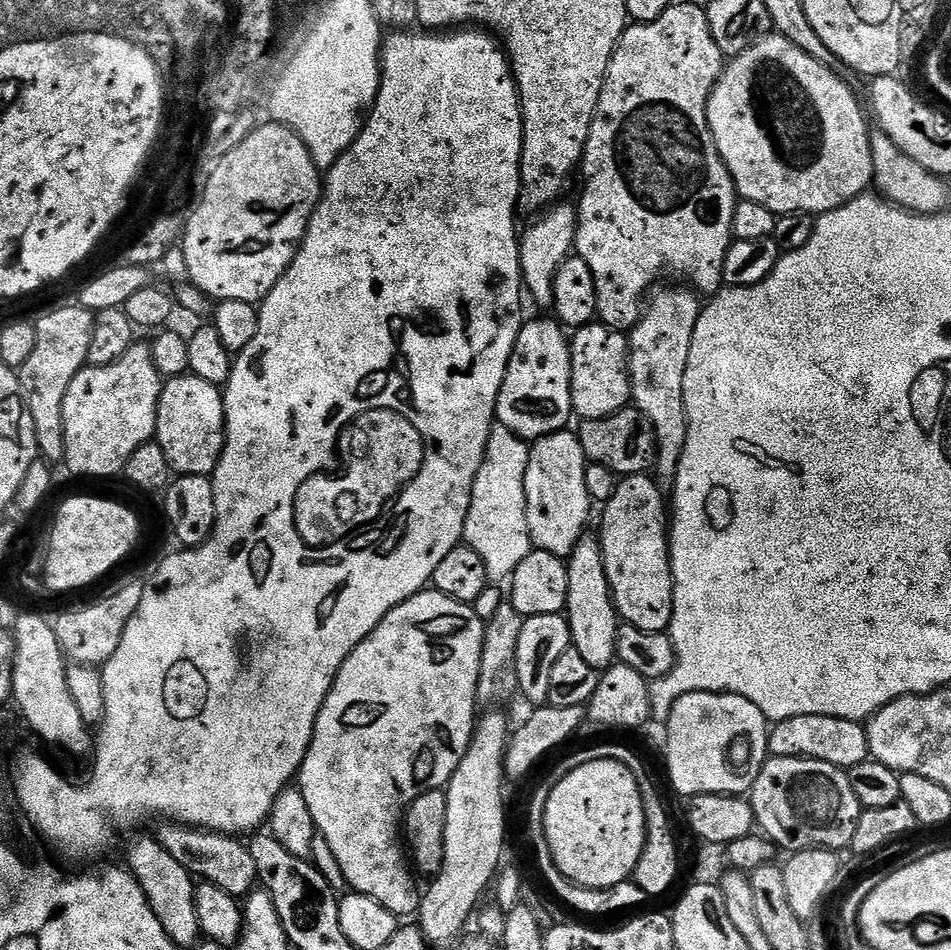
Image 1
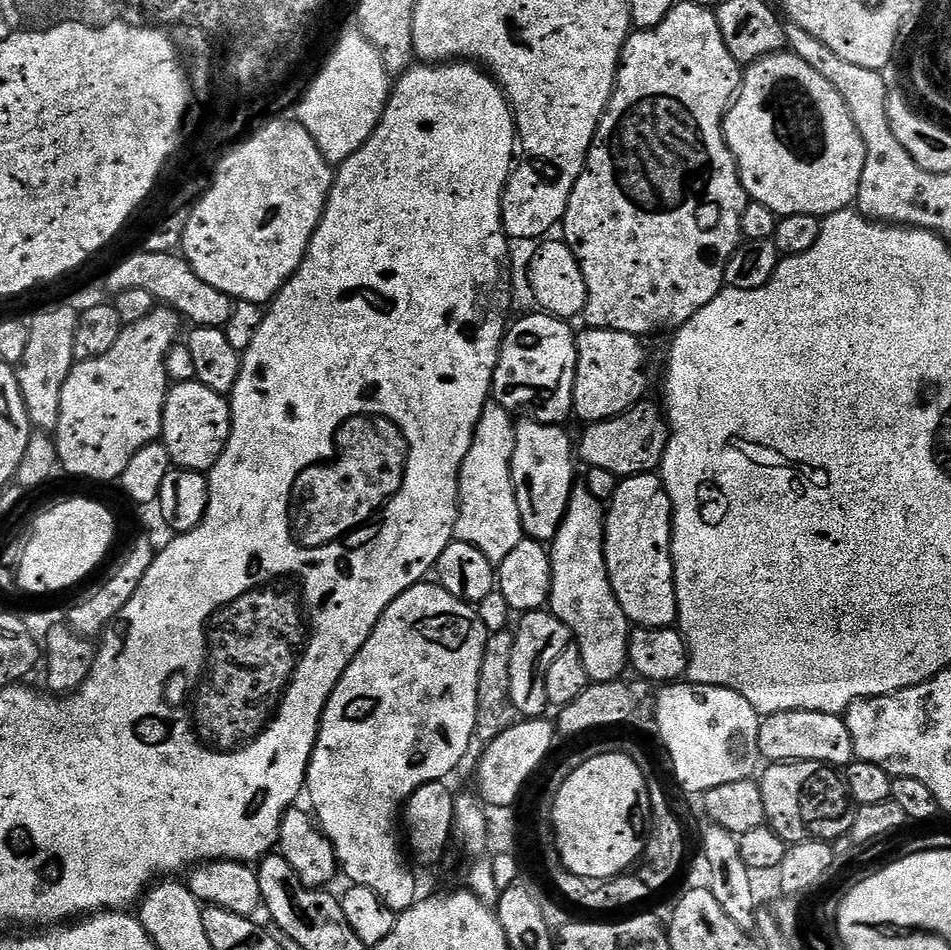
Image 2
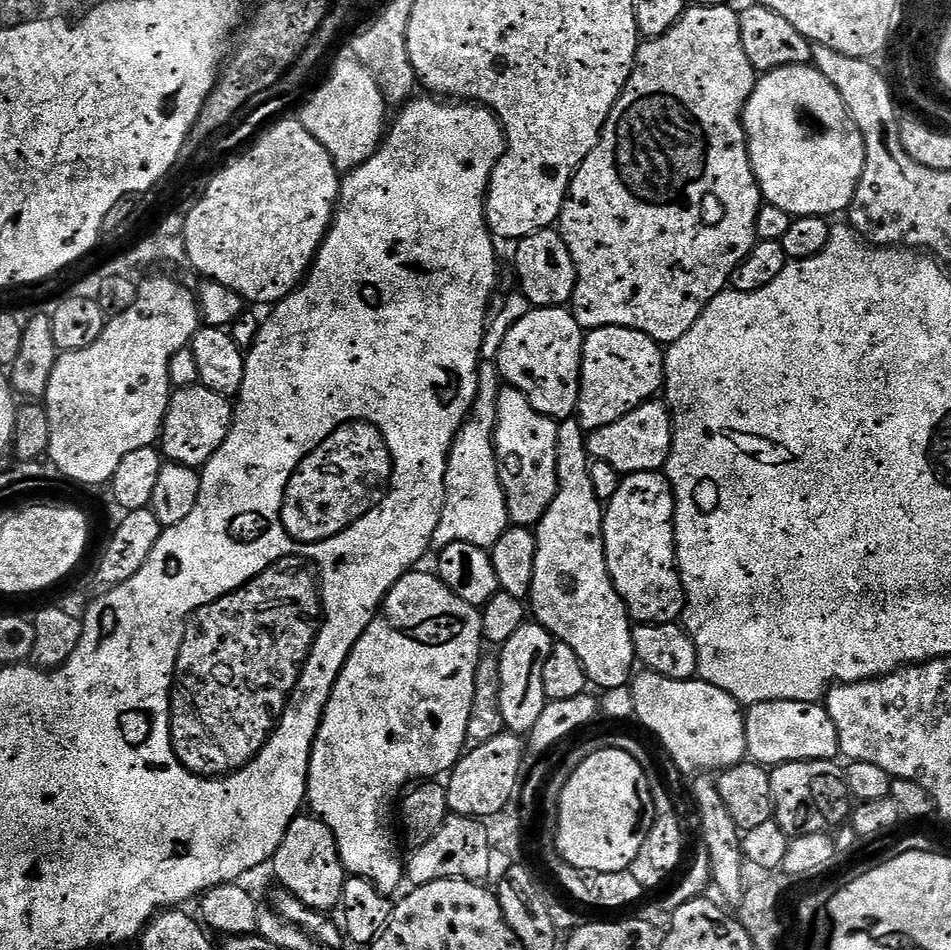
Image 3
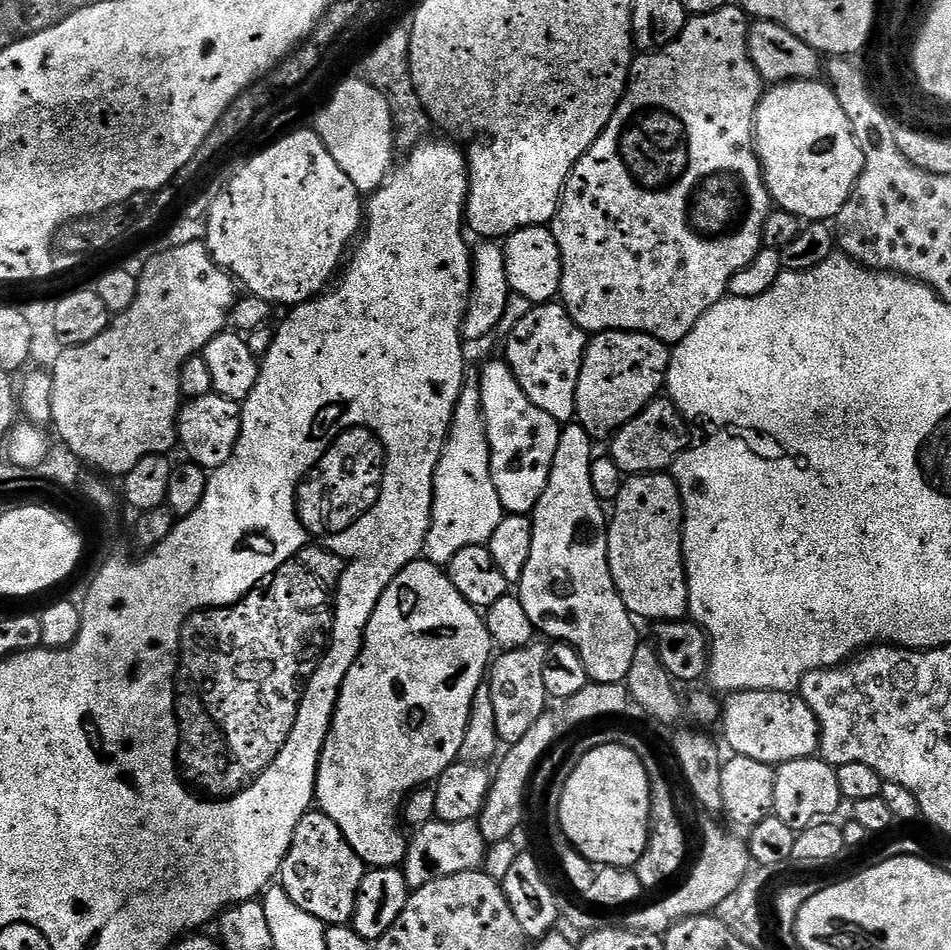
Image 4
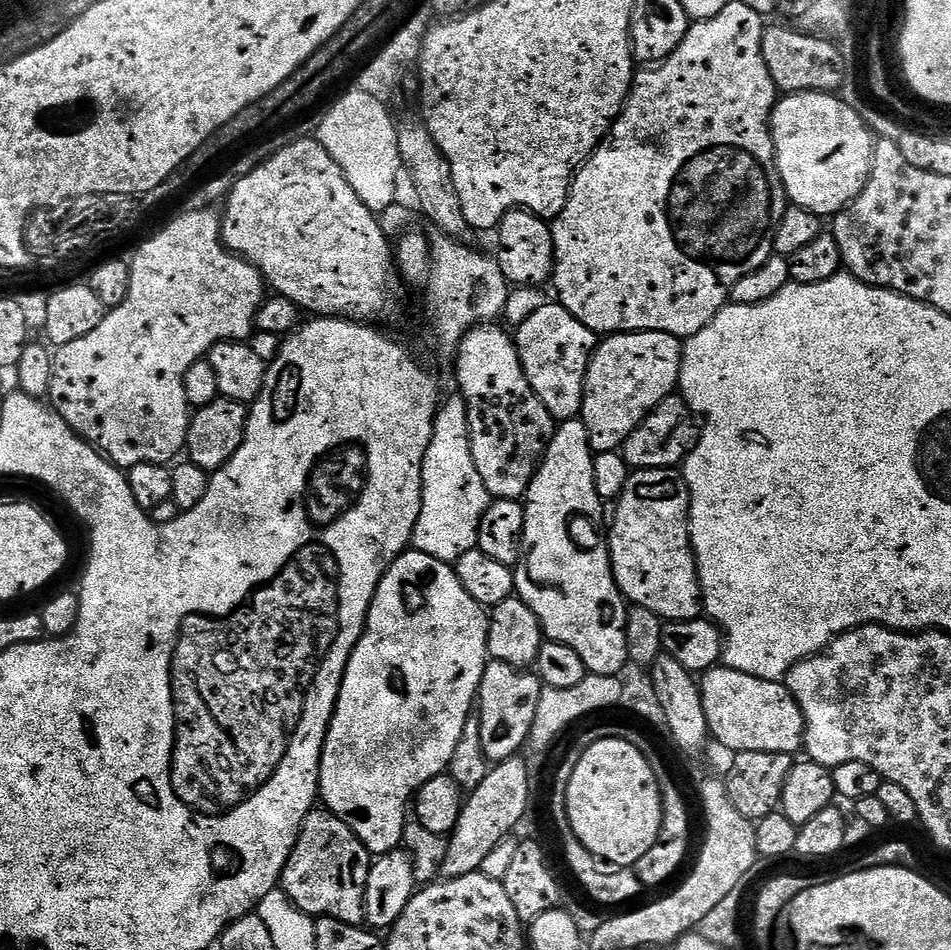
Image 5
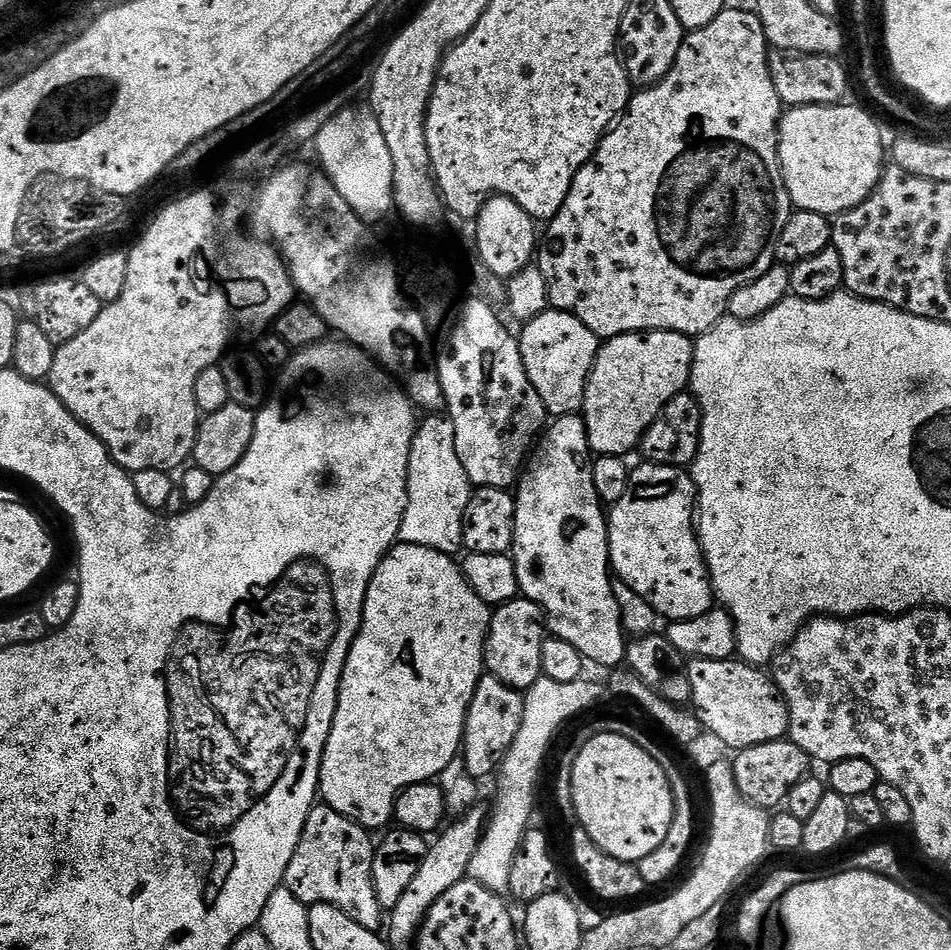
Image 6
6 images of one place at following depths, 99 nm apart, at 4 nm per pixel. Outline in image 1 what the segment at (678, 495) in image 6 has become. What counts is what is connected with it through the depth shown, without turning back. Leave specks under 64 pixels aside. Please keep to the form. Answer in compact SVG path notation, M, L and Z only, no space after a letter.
M651 475L626 476L617 483L614 498L610 498L610 502L603 505L602 512L604 512L604 529L598 532L598 539L604 553L606 578L612 587L612 602L620 613L621 621L638 630L668 632L672 626L674 590L670 559L670 524L666 519L665 493Z

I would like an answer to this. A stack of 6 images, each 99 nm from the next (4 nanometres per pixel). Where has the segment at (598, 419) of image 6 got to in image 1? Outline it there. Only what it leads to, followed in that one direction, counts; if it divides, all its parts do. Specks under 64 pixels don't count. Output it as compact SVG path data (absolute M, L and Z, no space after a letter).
M593 322L571 333L572 410L581 421L597 420L623 412L632 398L628 375L628 336L623 331Z

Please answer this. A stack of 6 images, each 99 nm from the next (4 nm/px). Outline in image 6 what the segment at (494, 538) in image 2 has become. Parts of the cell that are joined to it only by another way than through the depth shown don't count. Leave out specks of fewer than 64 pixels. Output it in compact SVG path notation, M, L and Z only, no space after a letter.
M444 414L425 415L419 421L410 450L408 501L399 543L426 546L449 554L461 551L464 548L464 515L473 491L462 458L458 458L454 422Z

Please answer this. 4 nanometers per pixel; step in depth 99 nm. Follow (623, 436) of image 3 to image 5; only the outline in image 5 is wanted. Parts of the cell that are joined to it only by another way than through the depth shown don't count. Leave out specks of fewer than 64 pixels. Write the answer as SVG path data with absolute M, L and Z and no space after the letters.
M667 396L646 419L626 438L622 455L629 469L654 470L655 468L676 468L683 465L684 459L698 446L702 428L695 412L689 408L683 396Z

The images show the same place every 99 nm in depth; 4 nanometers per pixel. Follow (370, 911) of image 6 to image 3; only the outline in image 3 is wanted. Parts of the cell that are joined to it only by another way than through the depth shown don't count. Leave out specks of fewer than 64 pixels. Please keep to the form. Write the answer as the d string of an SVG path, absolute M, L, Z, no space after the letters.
M301 814L292 819L270 864L276 867L276 876L284 883L281 884L283 889L294 893L315 912L328 914L333 911L332 907L339 905L346 879L344 862L334 834L315 815Z

